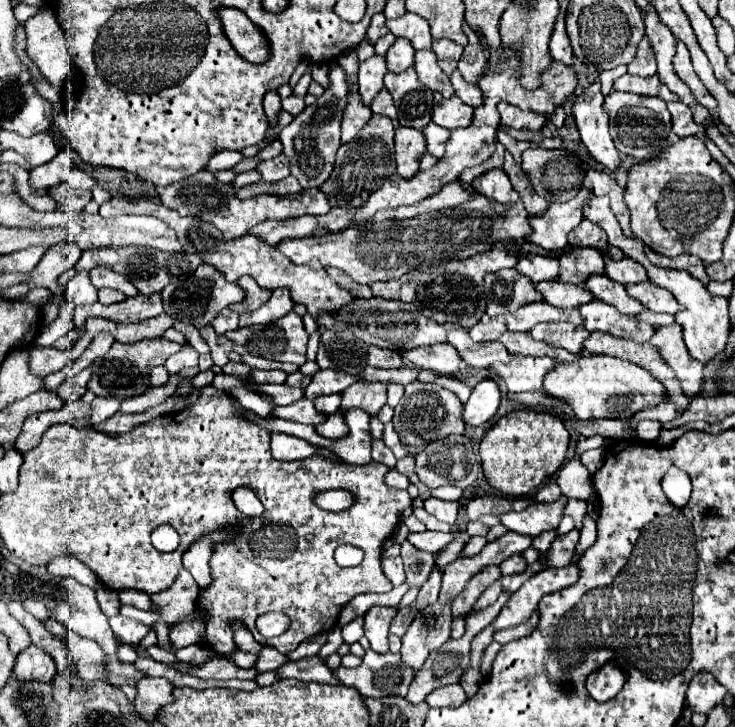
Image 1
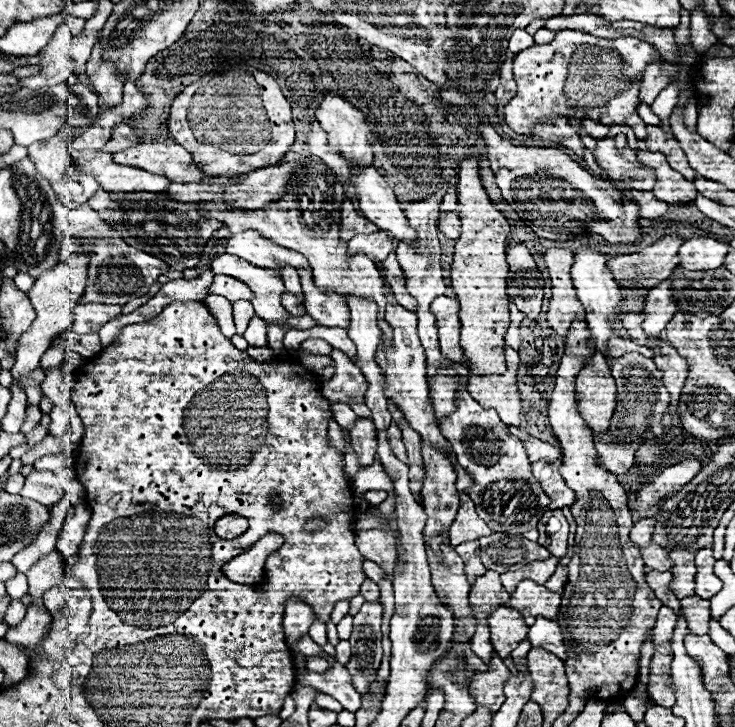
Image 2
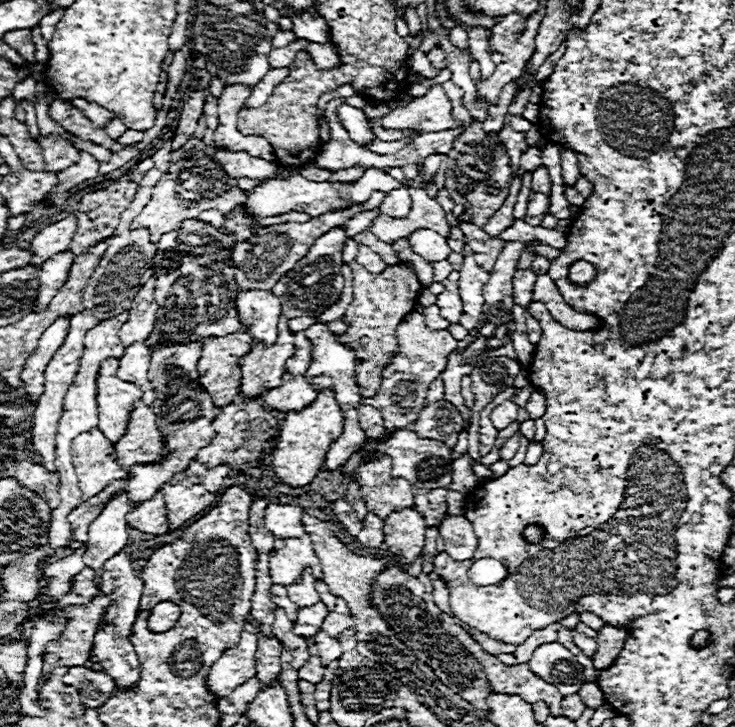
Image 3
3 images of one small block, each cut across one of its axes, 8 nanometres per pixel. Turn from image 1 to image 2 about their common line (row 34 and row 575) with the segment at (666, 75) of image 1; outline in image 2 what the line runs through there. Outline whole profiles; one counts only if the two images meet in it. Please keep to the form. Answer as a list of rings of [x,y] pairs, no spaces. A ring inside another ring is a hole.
[[[652,570],[646,574],[646,582],[648,586],[654,590],[656,598],[664,604],[664,606],[670,606],[676,614],[680,612],[680,600],[674,600],[674,592],[670,588],[672,584],[672,572],[658,572],[658,570]]]

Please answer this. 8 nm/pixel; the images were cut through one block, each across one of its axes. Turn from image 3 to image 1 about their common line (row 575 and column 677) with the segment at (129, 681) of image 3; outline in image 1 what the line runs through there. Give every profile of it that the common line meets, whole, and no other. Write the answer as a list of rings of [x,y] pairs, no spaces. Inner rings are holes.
[[[670,102],[668,110],[672,114],[672,130],[674,134],[678,134],[680,138],[684,136],[694,136],[694,134],[704,134],[704,124],[694,120],[692,108],[686,106],[684,102]]]

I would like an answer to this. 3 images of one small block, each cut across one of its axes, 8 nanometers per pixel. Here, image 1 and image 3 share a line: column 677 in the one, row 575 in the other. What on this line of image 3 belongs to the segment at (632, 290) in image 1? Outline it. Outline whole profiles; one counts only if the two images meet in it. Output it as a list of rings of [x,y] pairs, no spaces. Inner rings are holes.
[[[304,568],[300,582],[298,584],[288,584],[286,590],[288,590],[290,600],[298,608],[304,608],[308,604],[316,604],[320,600],[320,594],[314,588],[314,576],[312,576],[312,570],[310,568]]]

